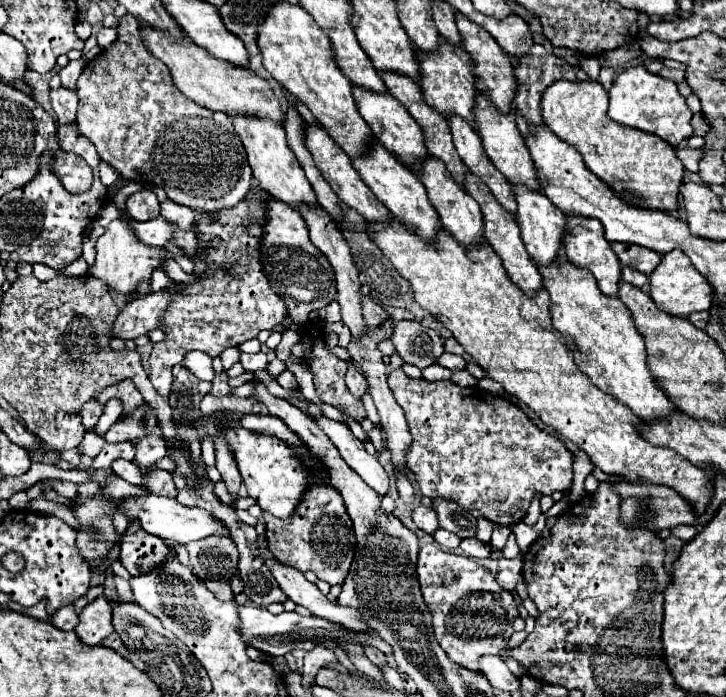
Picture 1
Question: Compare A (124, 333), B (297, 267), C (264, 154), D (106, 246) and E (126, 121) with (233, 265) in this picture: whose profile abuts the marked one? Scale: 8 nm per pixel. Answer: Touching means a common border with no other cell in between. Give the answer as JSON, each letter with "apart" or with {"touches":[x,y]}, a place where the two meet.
{"A":{"touches":[165,307]},"B":{"touches":[263,265]},"C":{"touches":[265,190]},"D":{"touches":[194,265]},"E":{"touches":[237,203]}}

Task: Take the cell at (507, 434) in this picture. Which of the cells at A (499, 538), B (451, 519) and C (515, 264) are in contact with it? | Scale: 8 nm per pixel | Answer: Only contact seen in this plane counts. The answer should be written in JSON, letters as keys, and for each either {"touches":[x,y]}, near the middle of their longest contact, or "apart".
{"A":{"touches":[503,525]},"B":{"touches":[454,501]},"C":"apart"}

